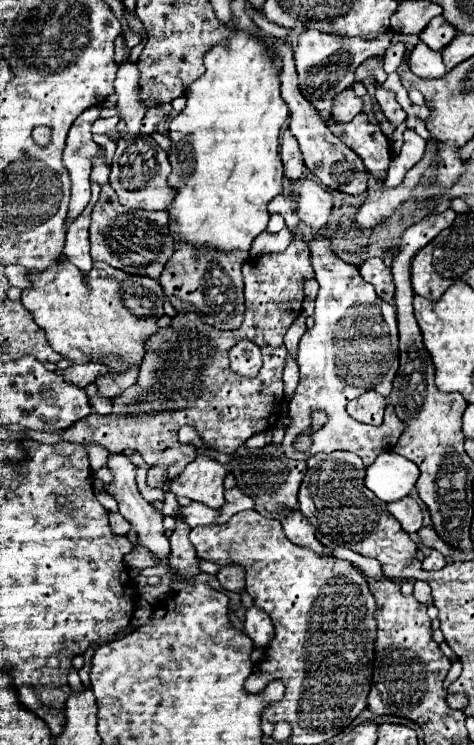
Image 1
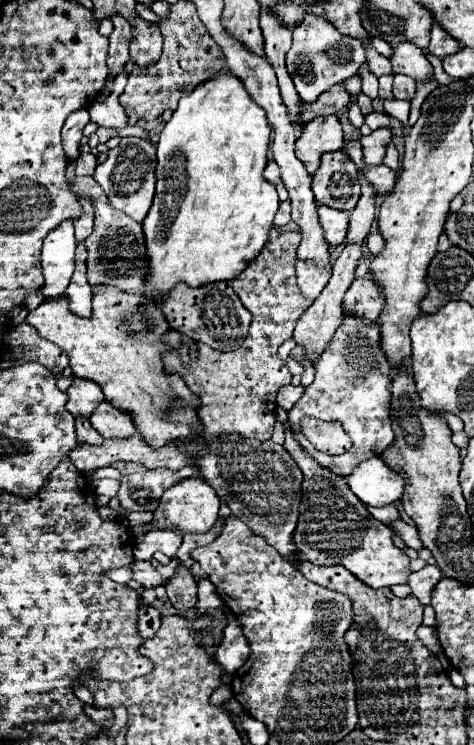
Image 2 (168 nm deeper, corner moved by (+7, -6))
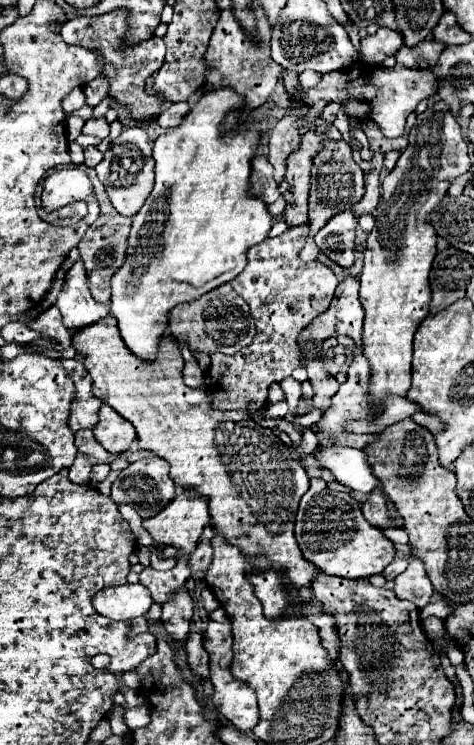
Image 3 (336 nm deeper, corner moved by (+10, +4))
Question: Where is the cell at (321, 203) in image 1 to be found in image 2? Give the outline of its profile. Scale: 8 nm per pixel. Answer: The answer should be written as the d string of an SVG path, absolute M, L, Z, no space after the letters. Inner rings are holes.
M317 204L317 214L319 214L319 222L321 228L325 232L325 240L331 246L337 246L345 240L347 234L347 222L349 222L349 212L345 210L333 210L329 206L321 206Z

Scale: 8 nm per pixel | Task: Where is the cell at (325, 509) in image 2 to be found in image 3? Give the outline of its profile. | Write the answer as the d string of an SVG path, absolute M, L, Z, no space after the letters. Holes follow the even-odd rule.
M310 480L310 490L302 496L296 514L296 542L302 556L320 572L340 578L368 578L380 574L396 556L394 544L370 526L358 502L344 492L332 492L324 480Z

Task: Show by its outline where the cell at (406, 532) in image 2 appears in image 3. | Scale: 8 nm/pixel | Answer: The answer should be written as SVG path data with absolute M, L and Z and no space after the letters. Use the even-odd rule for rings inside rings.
M378 488L372 494L368 494L366 502L362 504L362 512L364 518L372 524L372 526L380 526L380 528L392 528L392 522L388 522L388 508L386 508L386 498L384 492Z

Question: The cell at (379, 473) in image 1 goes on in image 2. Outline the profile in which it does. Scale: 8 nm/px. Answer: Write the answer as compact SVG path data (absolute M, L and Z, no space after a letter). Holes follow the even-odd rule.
M377 456L361 462L347 476L347 484L353 494L361 498L367 506L393 504L401 498L405 490L405 478Z

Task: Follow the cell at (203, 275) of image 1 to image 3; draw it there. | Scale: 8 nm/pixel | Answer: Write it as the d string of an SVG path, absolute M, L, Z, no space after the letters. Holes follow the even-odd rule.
M222 284L220 288L204 294L200 300L190 304L180 304L170 312L168 332L178 342L188 342L190 352L202 354L226 354L234 356L238 350L248 346L254 340L256 326L254 318L250 316L248 304L232 290L230 284Z

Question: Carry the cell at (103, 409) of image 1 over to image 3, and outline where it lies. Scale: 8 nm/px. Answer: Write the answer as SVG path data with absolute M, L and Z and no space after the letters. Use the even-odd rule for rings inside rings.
M82 430L82 432L76 434L76 448L78 448L80 454L90 456L90 458L94 458L94 460L98 460L98 462L110 462L110 460L112 460L110 452L106 452L106 450L102 448L102 444L98 444L98 442L94 440L94 434L92 434L90 430Z

